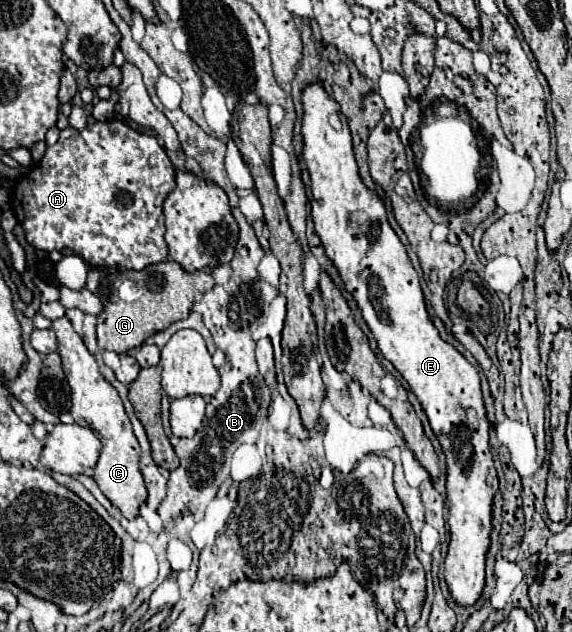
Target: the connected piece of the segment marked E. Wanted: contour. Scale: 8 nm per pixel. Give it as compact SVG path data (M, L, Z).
M321 83L309 85L303 89L303 127L301 135L305 141L303 159L307 163L307 169L311 173L311 207L313 207L313 223L315 231L323 243L325 255L333 261L337 267L345 289L353 295L357 301L357 307L361 309L361 315L365 323L369 325L377 347L381 355L393 363L393 367L403 375L403 379L409 383L409 389L419 399L429 425L435 433L435 437L441 443L441 449L447 457L447 501L449 515L447 523L451 541L449 541L447 557L445 557L445 581L449 587L449 593L453 601L461 607L471 607L485 587L485 553L491 543L491 519L493 519L493 497L499 489L497 471L491 457L489 447L489 421L485 415L481 385L479 385L479 373L477 369L447 341L439 337L439 331L431 323L425 299L421 293L417 271L411 265L411 259L407 257L407 251L395 231L391 229L385 213L385 205L363 185L357 163L353 157L353 145L349 127L345 123L345 117L339 112L335 99L323 89Z

